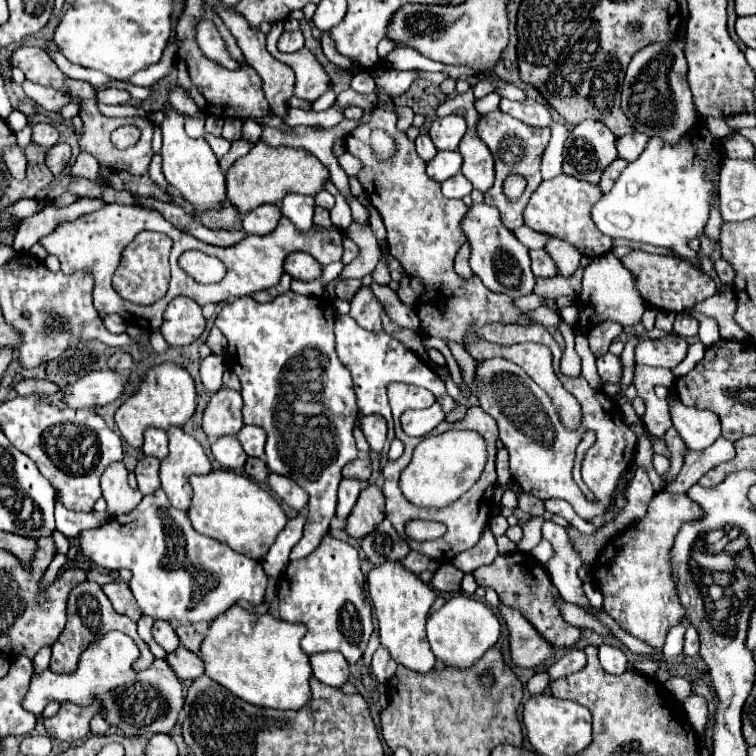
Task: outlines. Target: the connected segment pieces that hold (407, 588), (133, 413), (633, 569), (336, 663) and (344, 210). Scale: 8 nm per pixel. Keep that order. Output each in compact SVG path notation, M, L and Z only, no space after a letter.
M399 562L375 566L367 578L367 590L375 608L375 616L379 620L381 644L389 650L391 658L409 670L421 674L431 672L435 666L435 654L431 652L425 636L425 620L431 604L435 602L435 592L415 574L405 570Z
M161 362L153 366L143 380L139 382L137 390L117 408L115 424L123 436L123 440L139 448L143 444L143 432L149 426L167 430L169 426L183 426L195 412L195 382L185 368L175 362Z
M658 492L651 500L645 518L635 522L627 528L627 532L613 536L607 546L599 552L597 560L591 564L593 578L597 578L597 586L603 592L605 604L603 610L631 636L647 642L649 646L661 650L665 644L665 636L671 626L679 624L683 620L683 608L677 600L675 584L671 582L671 564L669 564L669 550L673 546L673 538L679 532L681 524L687 520L695 520L703 516L703 510L693 502L687 494L669 494Z
M233 604L211 622L199 656L205 662L205 674L241 700L263 708L297 710L309 700L311 670L319 682L333 688L341 688L349 678L349 666L339 652L307 656L301 650L299 642L305 632L303 624L289 624L271 614L255 614Z
M339 197L339 201L341 203L335 203L333 211L330 211L330 219L334 226L339 230L345 231L353 221L353 218L349 204L342 197Z

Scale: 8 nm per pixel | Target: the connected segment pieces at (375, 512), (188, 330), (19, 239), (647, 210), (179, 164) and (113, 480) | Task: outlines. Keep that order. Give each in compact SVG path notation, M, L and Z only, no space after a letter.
M369 484L361 490L353 512L347 518L347 534L353 538L363 538L373 532L385 518L385 496L379 486Z
M177 296L171 300L159 328L169 346L189 346L203 334L203 330L205 318L201 316L201 308L187 296Z
M81 198L79 202L65 206L65 208L49 208L45 206L43 210L39 210L35 216L29 216L21 222L17 234L15 234L15 242L13 248L17 252L29 252L31 246L45 234L53 232L53 228L59 222L67 222L67 220L75 220L83 214L95 212L103 206L105 202L99 198Z
M703 126L691 130L691 136L685 136L675 148L663 142L661 138L651 138L643 154L621 172L613 190L609 194L603 194L603 198L593 206L591 212L593 222L603 234L611 238L637 240L653 246L669 246L675 254L695 262L697 252L687 246L687 240L699 238L709 218L709 204L711 204L709 200L713 194L713 186L703 180L703 172L705 172L705 160L715 148L717 148L717 140L711 138L711 134L703 130Z
M167 106L163 112L165 120L159 126L163 134L163 148L161 148L163 174L167 182L175 188L175 192L179 192L187 202L191 202L197 212L203 212L207 208L219 208L225 196L225 174L221 172L219 162L211 152L207 140L187 136L185 118L177 110Z
M121 462L111 464L101 476L103 498L107 500L107 512L111 516L131 512L143 498L143 494L127 484L127 470Z

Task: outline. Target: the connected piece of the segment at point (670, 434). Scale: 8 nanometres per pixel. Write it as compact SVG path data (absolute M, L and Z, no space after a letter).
M671 426L667 432L665 432L665 442L667 442L667 448L671 450L671 468L667 470L667 474L665 474L665 478L663 478L663 482L669 482L669 480L673 480L677 474L679 474L679 470L681 470L681 460L683 460L683 452L687 450L685 446L683 446L683 440L681 440L681 436L675 432L675 428Z

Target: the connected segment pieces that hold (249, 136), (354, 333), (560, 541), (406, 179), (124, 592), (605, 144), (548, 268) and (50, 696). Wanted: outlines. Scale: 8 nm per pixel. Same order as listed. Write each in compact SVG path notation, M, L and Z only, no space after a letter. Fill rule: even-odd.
M245 120L243 122L243 138L255 144L259 140L259 136L261 136L261 126L255 120Z
M339 316L335 322L335 338L337 338L335 340L337 356L353 376L357 406L361 414L381 414L387 421L389 432L387 432L385 446L380 452L381 456L387 457L391 440L393 440L393 420L391 420L391 408L387 404L387 384L391 380L401 380L401 382L417 384L431 390L435 398L441 402L441 406L445 408L445 412L453 412L457 408L457 402L447 394L445 384L439 380L439 376L431 368L427 368L425 362L415 358L415 354L403 342L389 336L385 330L381 330L379 334L367 332L365 328L359 328L359 324L355 324L351 316Z
M543 522L543 538L553 544L553 558L547 562L547 572L553 580L553 584L559 588L561 598L565 602L571 602L575 606L583 606L587 612L597 612L585 592L583 584L577 576L577 570L583 566L583 558L575 548L571 548L571 540L567 536L567 530L563 526L557 526L555 522Z
M373 108L371 120L367 124L359 124L351 134L345 136L345 148L363 164L363 170L357 174L357 178L369 196L369 202L383 218L387 228L389 254L401 262L409 276L421 278L425 282L425 296L421 296L415 304L419 306L419 332L423 336L435 336L445 342L459 342L475 362L483 362L489 358L489 350L493 350L495 344L479 338L479 330L493 322L523 324L525 314L513 304L509 296L485 288L477 276L467 280L459 278L453 268L453 258L465 242L461 232L461 218L469 208L463 204L463 200L451 200L441 194L441 184L425 174L425 162L417 156L415 144L407 138L405 132L397 130L395 122L397 116L393 112ZM373 124L383 128L397 142L397 154L391 162L377 162L369 150L369 134Z
M115 580L115 582L109 582L103 586L107 598L111 600L113 608L119 612L119 614L125 614L129 616L131 620L139 620L141 618L141 612L139 612L139 604L135 604L135 598L127 586L127 582L123 580Z
M585 120L565 140L563 174L599 184L603 170L617 158L615 136L603 122Z
M531 250L531 270L537 278L559 276L559 270L555 268L555 262L551 260L551 256L547 256L545 250Z
M107 632L103 636L99 636L97 640L93 640L85 652L79 658L77 670L71 674L55 674L51 670L45 670L43 674L35 674L29 686L29 692L23 698L23 706L25 710L33 712L33 714L41 714L43 708L57 700L59 704L63 702L73 702L79 706L91 706L93 702L99 704L99 714L107 720L109 726L119 728L123 734L127 736L149 736L149 734L171 734L175 724L177 724L177 714L181 710L183 704L183 696L175 698L169 696L169 710L165 710L165 714L157 720L153 720L149 726L141 726L135 728L129 724L129 716L127 716L127 708L125 708L125 698L107 698L111 694L123 694L127 688L127 682L131 684L131 674L133 674L133 682L139 682L141 676L133 669L134 662L139 658L140 652L134 641L123 632Z

